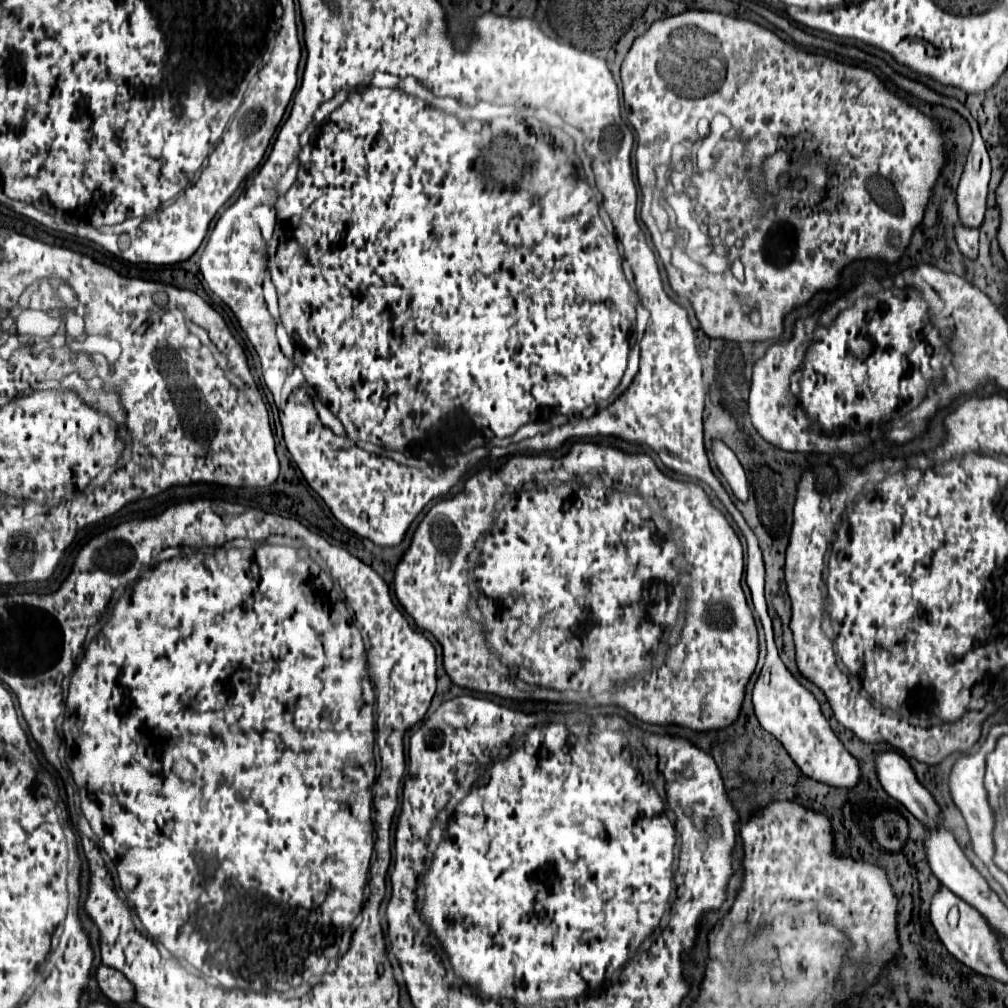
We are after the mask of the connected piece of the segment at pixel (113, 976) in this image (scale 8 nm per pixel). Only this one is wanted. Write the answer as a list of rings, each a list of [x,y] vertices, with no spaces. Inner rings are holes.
[[[99,966],[97,972],[95,972],[95,978],[97,978],[97,984],[101,988],[101,992],[115,1004],[123,1004],[123,1002],[131,1002],[135,992],[131,988],[131,982],[119,974],[115,968],[109,968],[109,966]]]

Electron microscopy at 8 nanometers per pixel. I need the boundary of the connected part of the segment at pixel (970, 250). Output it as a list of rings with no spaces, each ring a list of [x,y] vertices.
[[[957,224],[955,226],[955,238],[957,238],[957,244],[959,244],[961,254],[965,258],[969,258],[969,260],[975,260],[977,258],[977,252],[979,252],[979,232]]]

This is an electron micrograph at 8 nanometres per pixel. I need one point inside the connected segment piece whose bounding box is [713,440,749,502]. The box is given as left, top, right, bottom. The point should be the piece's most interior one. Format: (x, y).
(727, 461)

